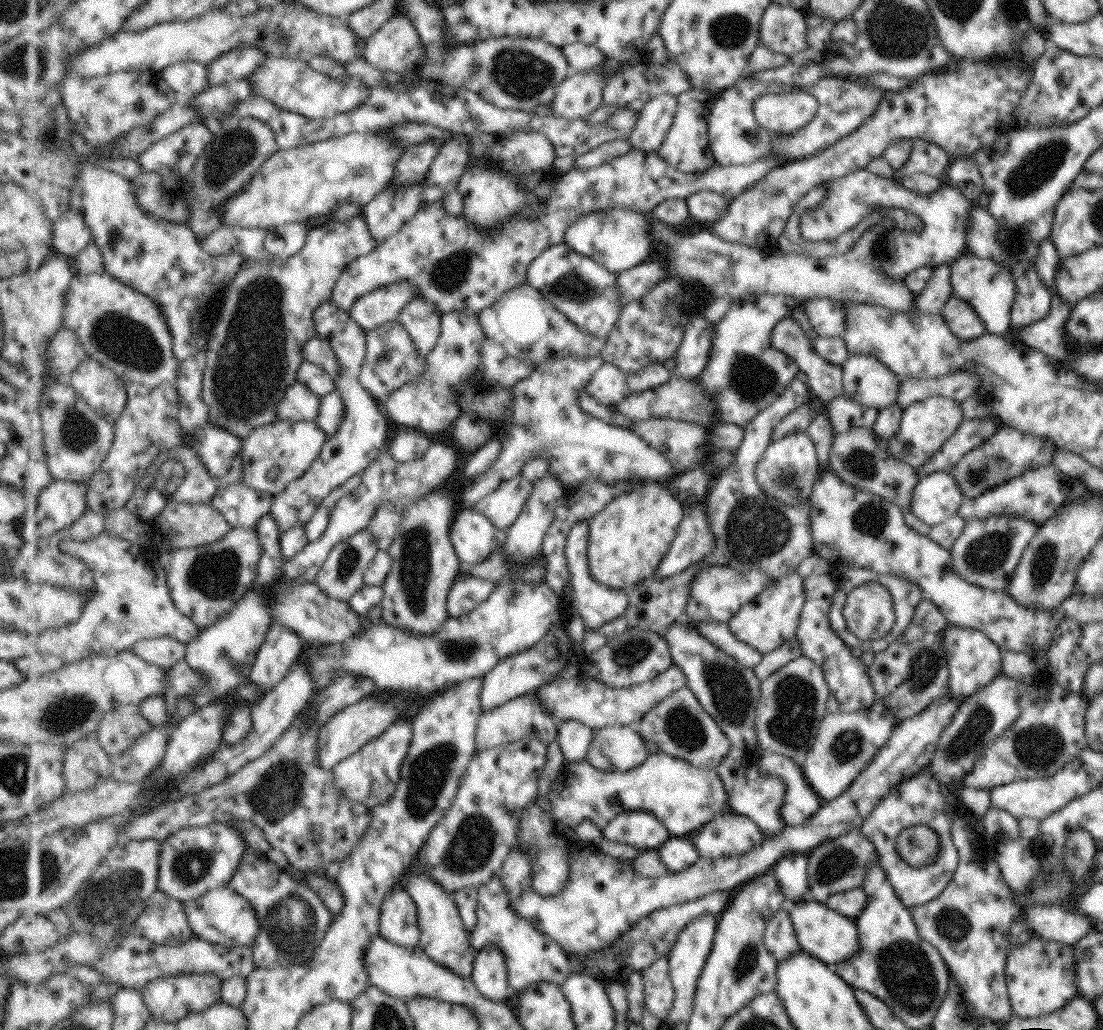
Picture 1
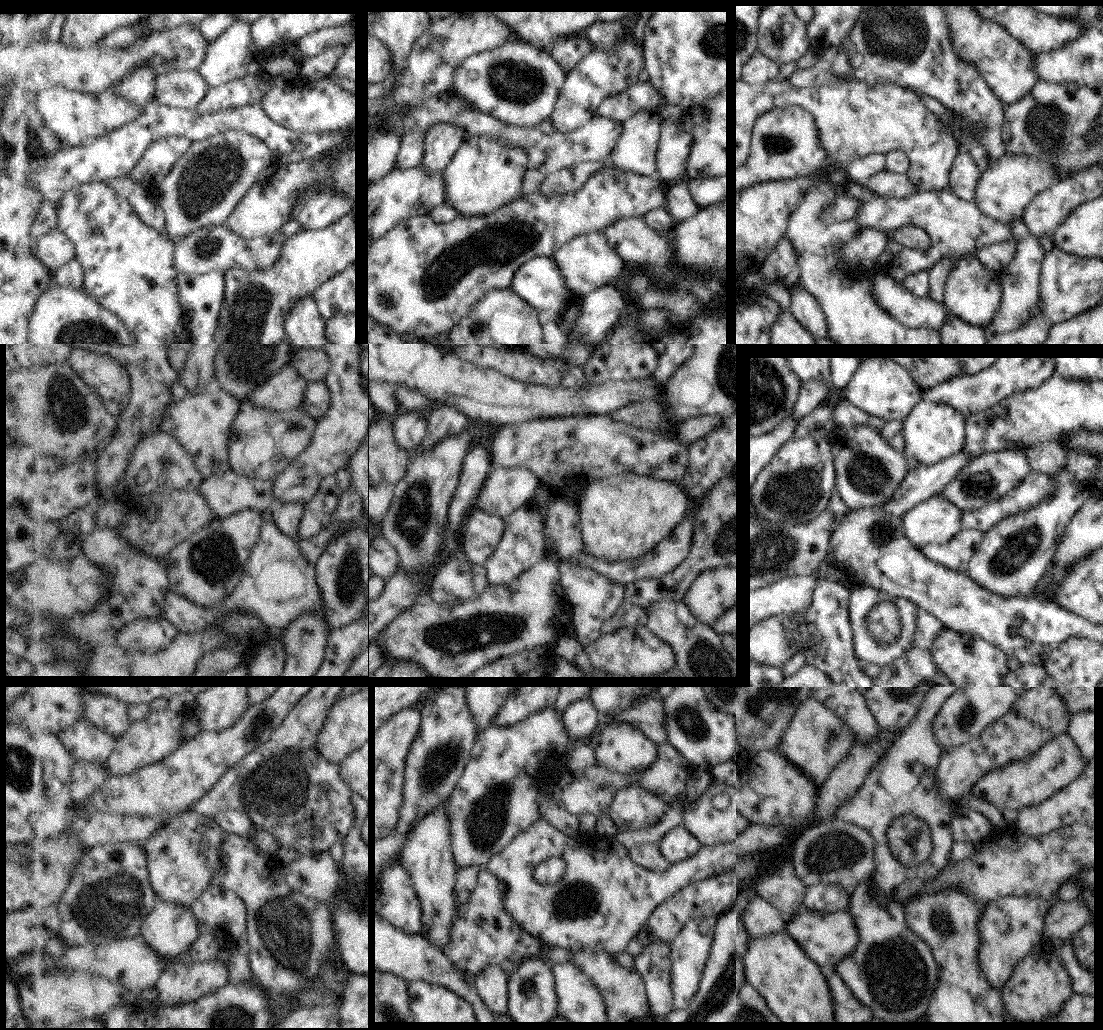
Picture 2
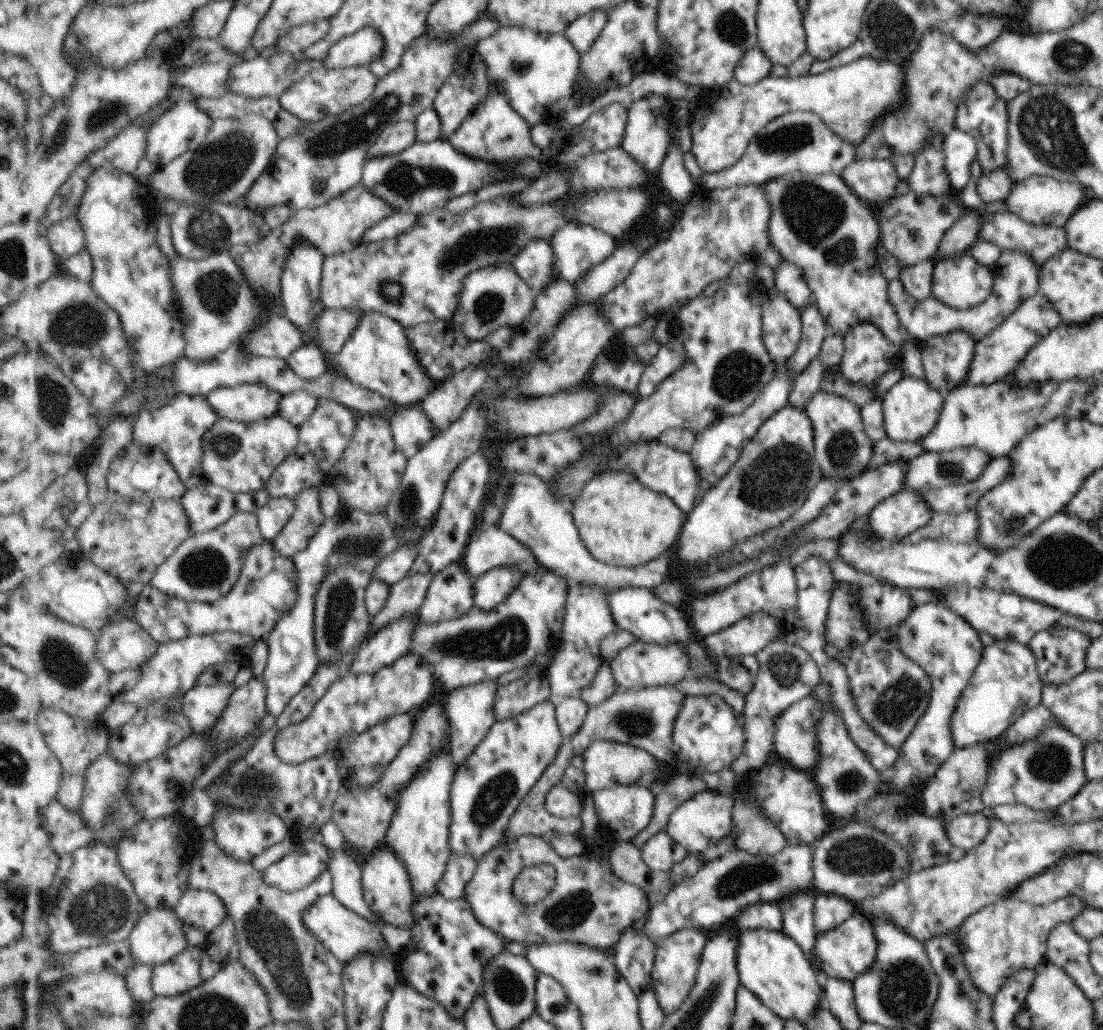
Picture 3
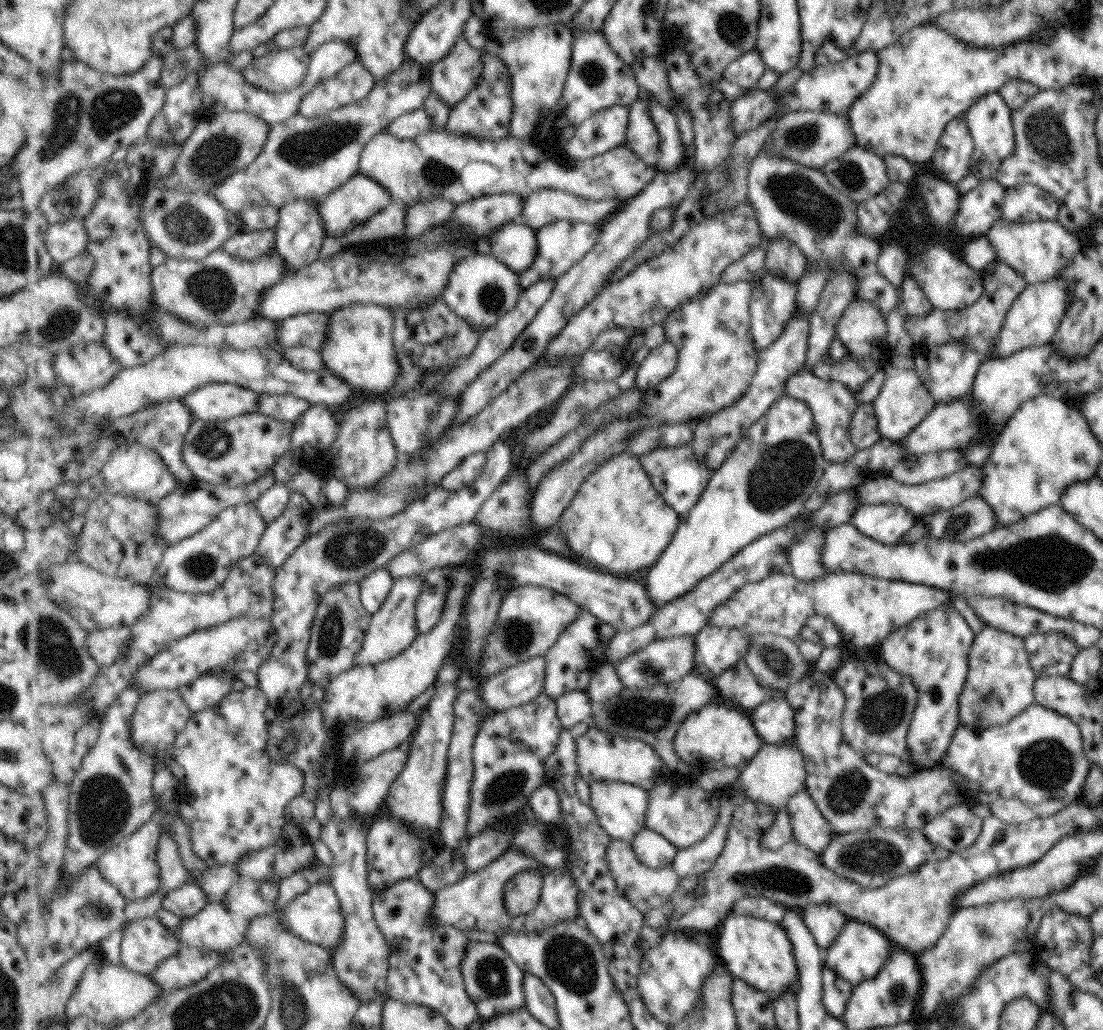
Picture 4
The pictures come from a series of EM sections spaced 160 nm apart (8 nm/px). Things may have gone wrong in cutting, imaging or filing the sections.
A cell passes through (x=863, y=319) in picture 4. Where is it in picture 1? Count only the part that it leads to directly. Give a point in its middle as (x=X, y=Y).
(x=868, y=382)

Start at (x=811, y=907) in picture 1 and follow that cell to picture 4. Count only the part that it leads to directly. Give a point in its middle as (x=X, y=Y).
(x=860, y=951)

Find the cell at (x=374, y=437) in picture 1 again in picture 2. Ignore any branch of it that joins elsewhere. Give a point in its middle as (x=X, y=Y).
(x=338, y=435)

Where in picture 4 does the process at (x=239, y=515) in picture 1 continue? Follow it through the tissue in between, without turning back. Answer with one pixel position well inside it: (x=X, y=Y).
(x=194, y=507)

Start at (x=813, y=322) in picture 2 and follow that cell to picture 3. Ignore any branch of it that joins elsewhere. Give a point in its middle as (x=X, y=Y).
(x=788, y=280)

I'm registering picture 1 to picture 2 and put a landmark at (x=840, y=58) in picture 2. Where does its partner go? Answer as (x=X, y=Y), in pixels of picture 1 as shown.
(x=841, y=52)

